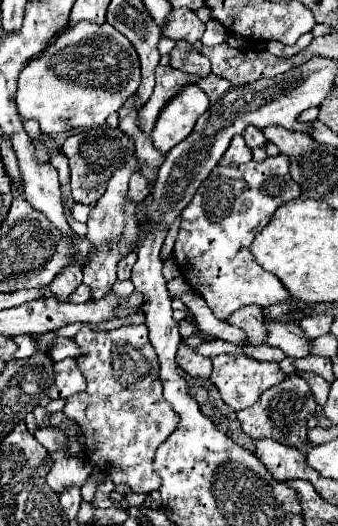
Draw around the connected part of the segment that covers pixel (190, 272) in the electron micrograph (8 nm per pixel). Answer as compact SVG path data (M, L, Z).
M281 154L263 162L251 160L243 166L215 166L183 210L173 258L191 288L205 298L219 320L227 320L247 304L271 306L291 298L283 282L255 262L249 246L275 210L299 196L301 188L289 174L289 158Z

